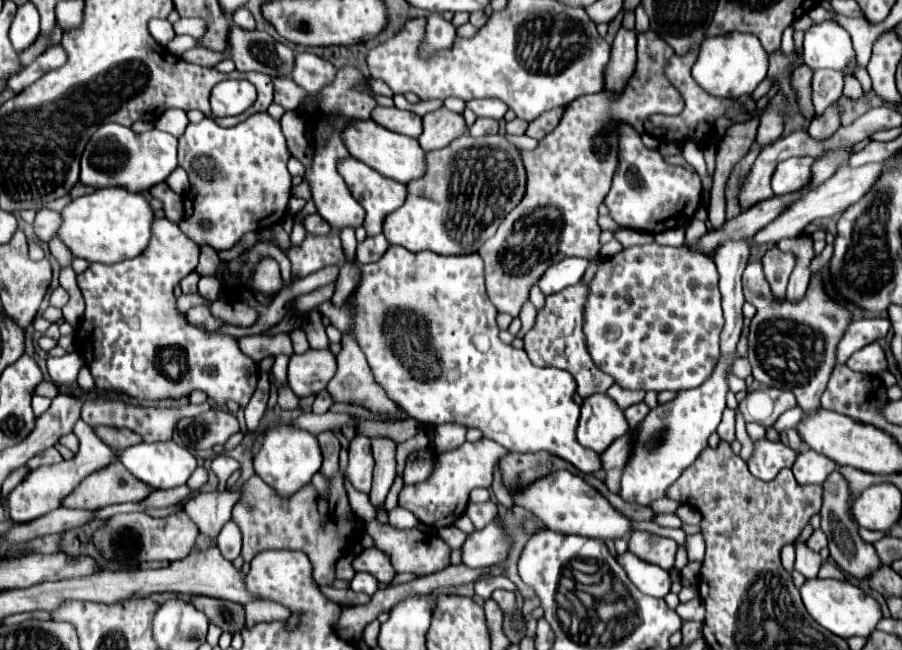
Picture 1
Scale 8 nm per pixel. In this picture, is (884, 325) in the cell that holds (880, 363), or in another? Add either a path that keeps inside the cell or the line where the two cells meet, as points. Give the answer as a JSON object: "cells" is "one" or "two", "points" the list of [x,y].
{"cells":"two","points":[[846,364],[848,358],[854,352],[858,352],[864,346],[878,341]]}

